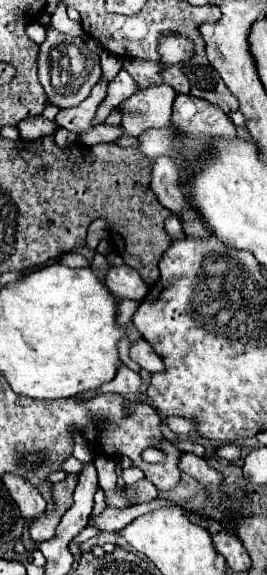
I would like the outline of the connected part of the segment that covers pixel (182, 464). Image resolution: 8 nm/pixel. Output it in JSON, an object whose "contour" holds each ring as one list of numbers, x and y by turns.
{"contour":[[181,453,177,467,179,467,179,471,185,471,187,475,191,475,191,477,195,477,197,481,205,483,207,491,215,493,215,497,219,499,217,489,221,487,221,481,223,481,223,479,221,479,221,475,219,475,215,469,211,469,211,467,205,463,203,457,197,457,197,455,193,455,193,453]]}

